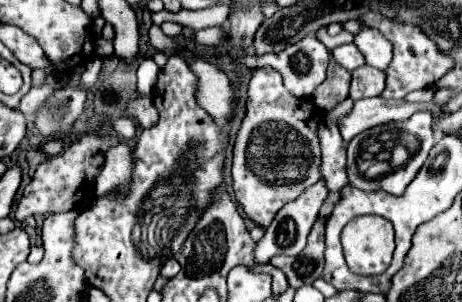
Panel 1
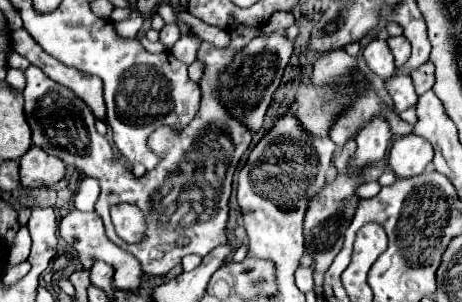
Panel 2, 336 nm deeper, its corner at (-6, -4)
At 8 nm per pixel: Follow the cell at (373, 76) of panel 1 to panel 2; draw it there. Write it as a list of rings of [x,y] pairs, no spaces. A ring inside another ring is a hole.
[[[395,72],[393,76],[385,78],[385,90],[393,100],[393,106],[397,112],[403,112],[417,104],[417,94],[411,82],[411,76]]]

